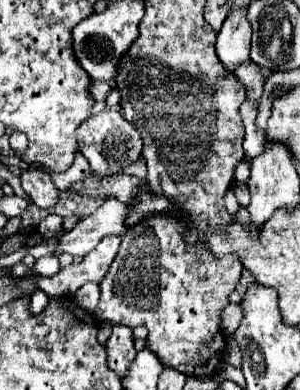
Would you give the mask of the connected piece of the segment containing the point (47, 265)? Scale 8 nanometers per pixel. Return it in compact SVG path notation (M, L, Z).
M55 255L36 259L33 270L41 276L53 276L60 271L59 261Z

